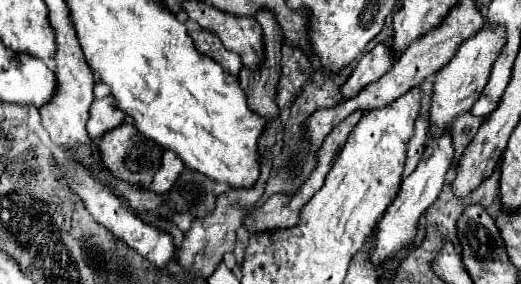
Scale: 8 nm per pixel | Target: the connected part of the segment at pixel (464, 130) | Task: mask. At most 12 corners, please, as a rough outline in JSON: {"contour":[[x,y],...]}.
{"contour":[[471,113],[453,121],[455,167],[463,149],[471,143],[483,119]]}

